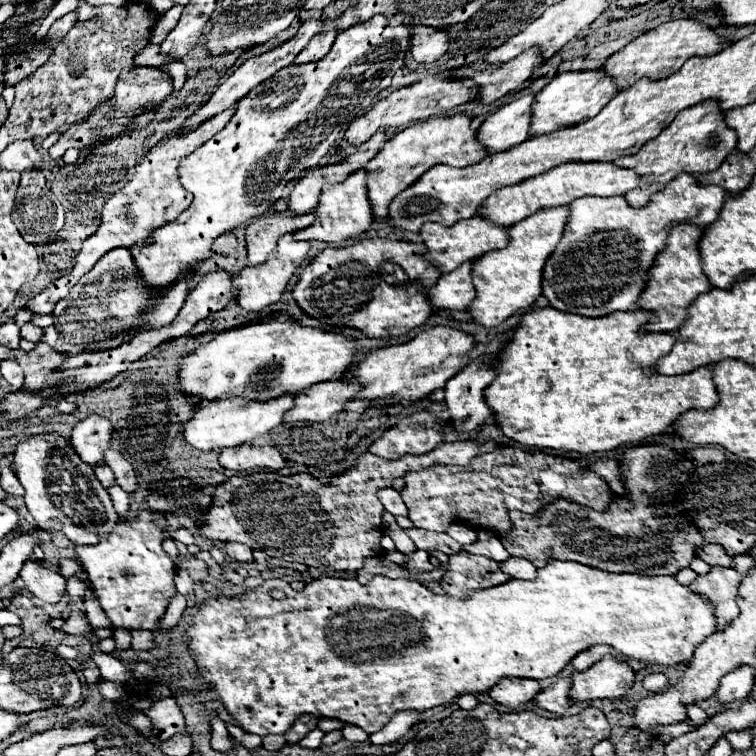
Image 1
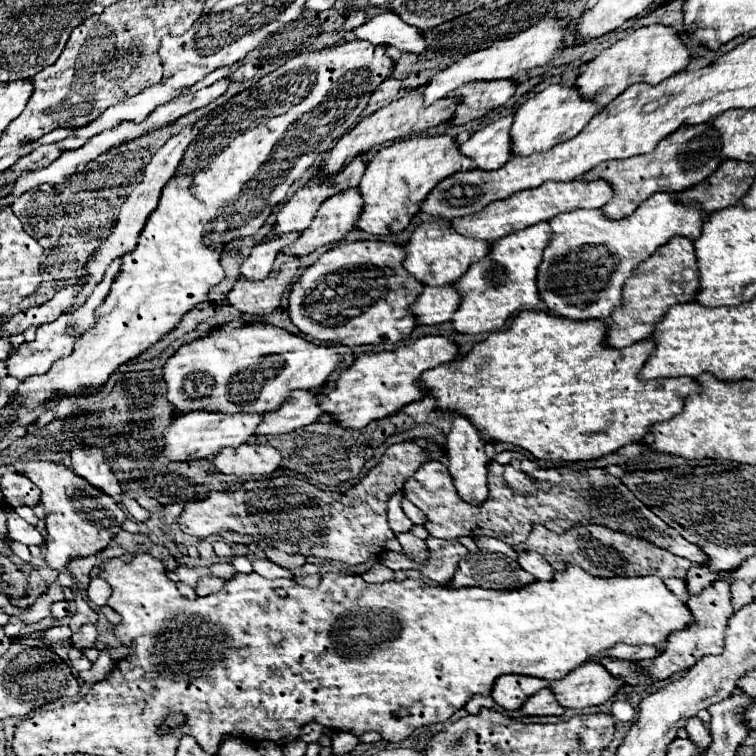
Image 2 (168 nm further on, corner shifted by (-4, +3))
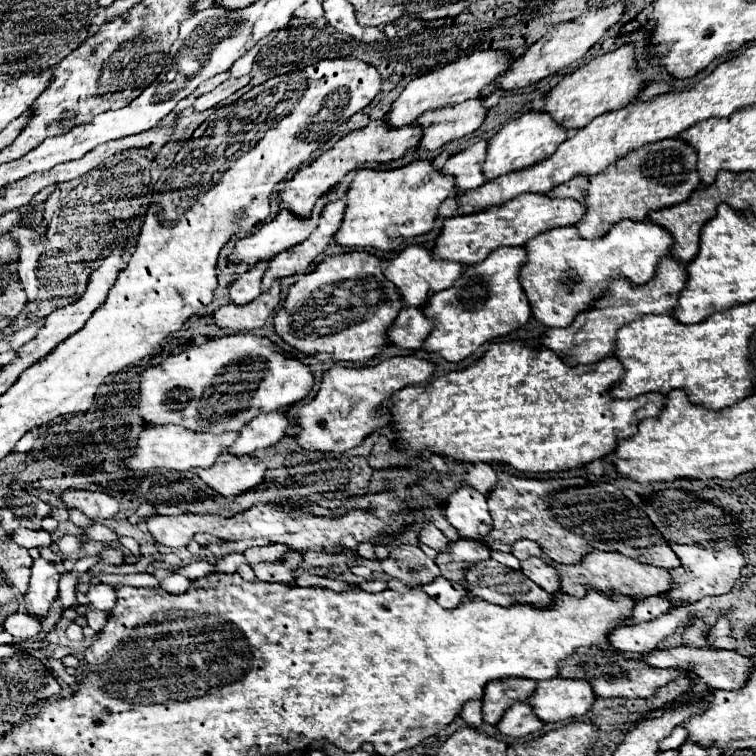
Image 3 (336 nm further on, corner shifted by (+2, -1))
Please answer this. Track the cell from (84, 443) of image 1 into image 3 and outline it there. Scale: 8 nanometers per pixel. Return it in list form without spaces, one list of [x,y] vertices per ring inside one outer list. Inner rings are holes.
[[[66,490],[62,494],[66,508],[80,510],[90,520],[114,518],[118,512],[118,500],[102,492],[84,492],[84,490]]]

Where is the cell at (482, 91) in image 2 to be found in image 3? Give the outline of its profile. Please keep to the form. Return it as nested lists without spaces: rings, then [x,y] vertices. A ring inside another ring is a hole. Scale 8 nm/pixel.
[[[478,98],[466,100],[456,106],[426,112],[416,120],[416,124],[422,126],[424,130],[418,150],[420,152],[438,150],[452,140],[464,138],[472,134],[476,128],[480,128],[484,118],[486,118],[486,108]]]

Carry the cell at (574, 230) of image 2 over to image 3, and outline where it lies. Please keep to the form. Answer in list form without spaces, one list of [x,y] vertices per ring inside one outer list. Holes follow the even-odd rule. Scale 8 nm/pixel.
[[[622,220],[622,222],[614,224],[606,236],[596,238],[596,240],[580,238],[576,226],[554,228],[554,230],[548,230],[546,234],[538,234],[538,238],[532,238],[530,242],[526,242],[526,246],[524,246],[526,262],[520,266],[518,278],[520,278],[522,290],[526,292],[526,298],[530,302],[532,316],[544,326],[566,328],[590,302],[594,302],[600,296],[598,286],[602,286],[602,290],[604,290],[604,286],[608,282],[618,280],[618,278],[628,280],[632,286],[642,286],[642,284],[650,282],[650,278],[654,278],[660,258],[668,254],[670,246],[672,246],[670,234],[664,228],[652,224],[650,220],[644,220],[644,222]]]

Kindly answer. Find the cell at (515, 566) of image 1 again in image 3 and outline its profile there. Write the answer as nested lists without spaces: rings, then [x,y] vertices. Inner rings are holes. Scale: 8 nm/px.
[[[528,558],[522,562],[522,572],[536,582],[540,588],[544,588],[548,594],[556,594],[560,592],[560,578],[554,566],[550,566],[546,560],[542,558]]]

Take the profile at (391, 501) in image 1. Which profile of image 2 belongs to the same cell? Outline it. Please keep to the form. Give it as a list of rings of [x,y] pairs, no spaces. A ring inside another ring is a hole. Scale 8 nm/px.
[[[402,498],[402,500],[400,500],[400,506],[402,506],[404,514],[406,514],[414,524],[424,524],[424,522],[426,522],[424,514],[422,514],[412,502],[408,502],[408,498]]]

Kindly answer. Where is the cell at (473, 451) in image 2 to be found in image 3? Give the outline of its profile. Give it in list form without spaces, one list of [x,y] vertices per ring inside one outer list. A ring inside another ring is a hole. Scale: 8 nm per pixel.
[[[466,486],[458,488],[446,504],[446,520],[454,526],[460,538],[472,542],[484,542],[492,530],[492,518],[486,506],[486,494]]]

